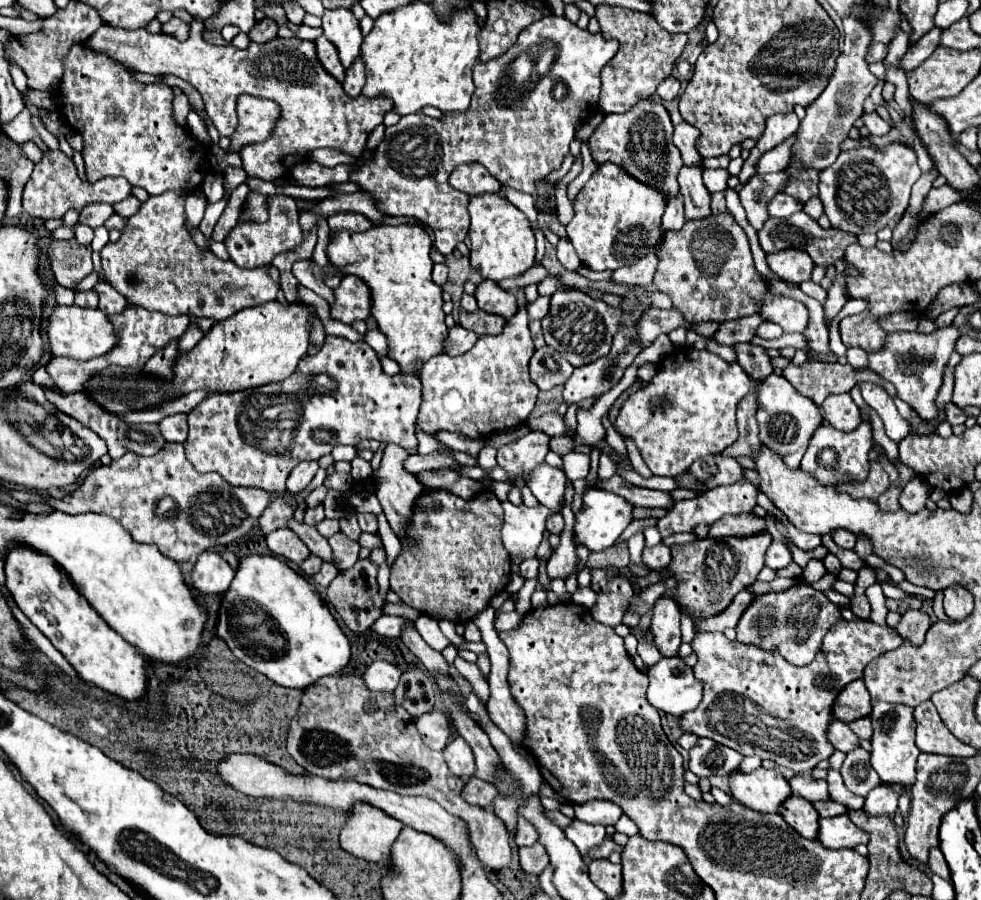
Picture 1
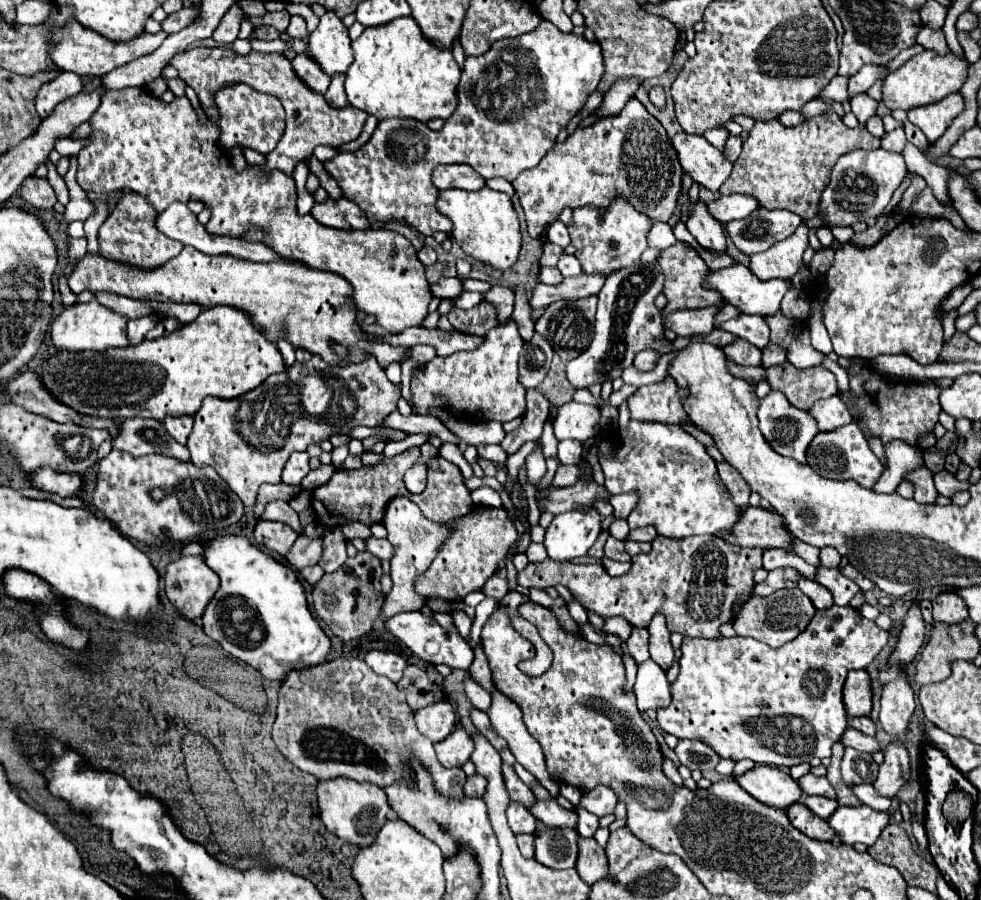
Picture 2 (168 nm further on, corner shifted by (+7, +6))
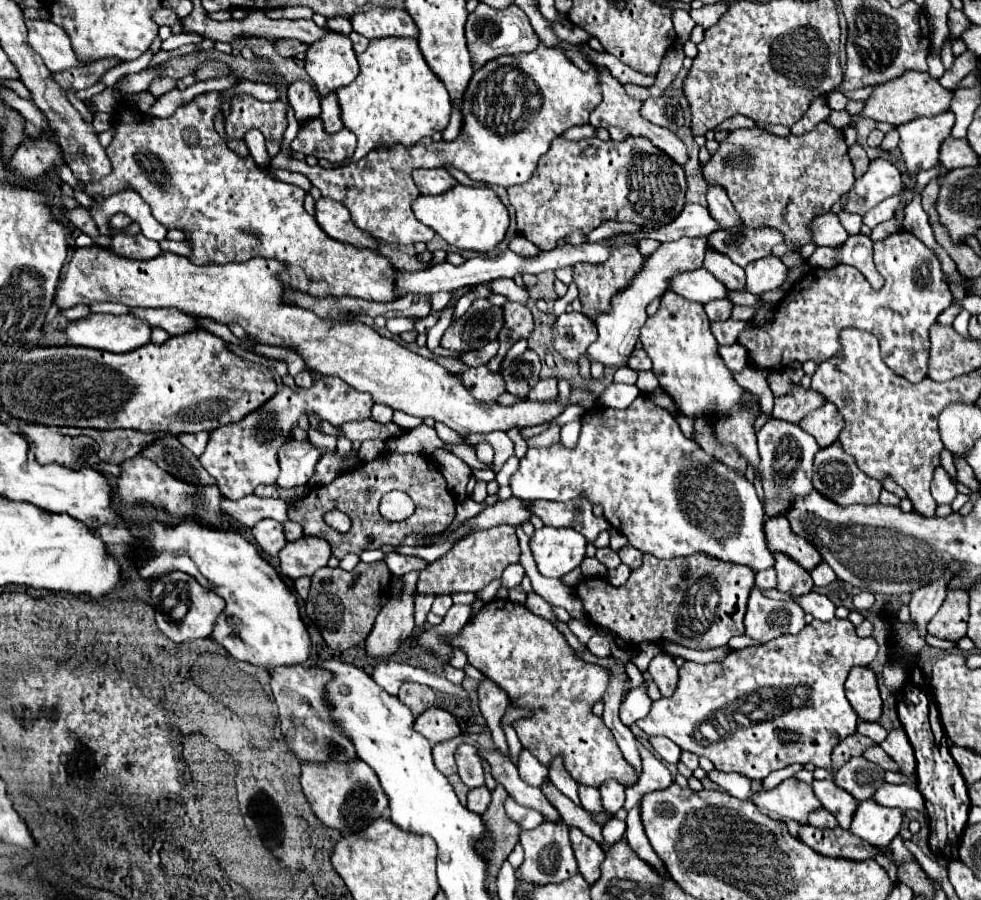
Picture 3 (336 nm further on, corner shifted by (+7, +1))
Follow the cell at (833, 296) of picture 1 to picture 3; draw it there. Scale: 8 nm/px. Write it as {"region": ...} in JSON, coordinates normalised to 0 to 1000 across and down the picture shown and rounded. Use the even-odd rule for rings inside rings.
{"region":[[[892,177],[884,192],[872,201],[870,212],[863,214],[861,234],[882,239],[886,232],[896,228],[900,221],[914,217],[918,212],[918,192],[904,177]]]}

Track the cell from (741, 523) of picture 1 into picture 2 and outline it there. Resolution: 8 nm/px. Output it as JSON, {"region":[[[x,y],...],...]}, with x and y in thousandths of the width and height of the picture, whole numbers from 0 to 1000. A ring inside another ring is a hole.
{"region":[[[761,562],[745,589],[735,589],[733,596],[749,607],[772,609],[802,609],[806,611],[806,593],[800,589],[794,571],[778,564]]]}

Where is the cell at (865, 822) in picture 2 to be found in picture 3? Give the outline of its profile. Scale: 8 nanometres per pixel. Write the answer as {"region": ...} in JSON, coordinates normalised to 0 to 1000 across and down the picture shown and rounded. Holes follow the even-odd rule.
{"region":[[[884,888],[876,892],[865,923],[886,937],[892,937],[892,941],[904,941],[914,930],[918,914],[920,901],[904,899],[890,888]]]}

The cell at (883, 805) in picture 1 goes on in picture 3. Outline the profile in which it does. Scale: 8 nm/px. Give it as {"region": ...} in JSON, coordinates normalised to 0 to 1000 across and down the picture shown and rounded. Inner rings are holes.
{"region":[[[910,810],[904,821],[898,826],[898,832],[912,843],[912,848],[916,850],[920,861],[927,861],[933,857],[933,839],[931,839],[931,830],[925,821],[925,814],[920,810]]]}

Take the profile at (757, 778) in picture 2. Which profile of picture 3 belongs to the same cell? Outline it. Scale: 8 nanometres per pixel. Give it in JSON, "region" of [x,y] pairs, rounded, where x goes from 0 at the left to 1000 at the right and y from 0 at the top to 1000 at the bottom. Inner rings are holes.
{"region":[[[802,866],[786,879],[768,881],[768,892],[784,908],[798,912],[808,910],[819,917],[825,914],[823,908],[829,901],[837,899],[837,892],[831,886],[829,874],[821,868],[810,868],[810,866]]]}

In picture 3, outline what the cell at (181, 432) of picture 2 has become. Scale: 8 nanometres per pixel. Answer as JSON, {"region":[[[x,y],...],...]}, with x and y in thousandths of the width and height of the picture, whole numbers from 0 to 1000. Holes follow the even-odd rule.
{"region":[[[205,479],[205,481],[187,481],[182,483],[182,490],[187,497],[191,497],[195,503],[199,503],[201,508],[209,501],[209,494],[213,490],[215,481],[213,479]]]}

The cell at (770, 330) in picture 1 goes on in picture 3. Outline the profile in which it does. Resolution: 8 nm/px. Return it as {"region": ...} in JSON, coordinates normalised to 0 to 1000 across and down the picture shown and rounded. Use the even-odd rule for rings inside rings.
{"region":[[[749,354],[725,359],[725,368],[727,368],[733,383],[751,381],[751,372],[753,372],[753,368],[757,368],[757,363],[761,363],[761,359],[759,357],[749,357]]]}

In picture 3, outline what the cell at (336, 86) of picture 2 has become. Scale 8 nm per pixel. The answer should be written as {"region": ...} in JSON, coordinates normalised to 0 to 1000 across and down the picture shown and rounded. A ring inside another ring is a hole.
{"region":[[[341,103],[329,108],[329,112],[327,112],[327,130],[325,132],[329,134],[329,143],[333,148],[344,148],[344,146],[350,143],[350,137],[346,132],[346,114],[341,110]]]}

